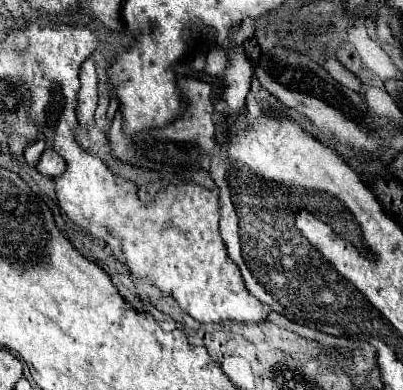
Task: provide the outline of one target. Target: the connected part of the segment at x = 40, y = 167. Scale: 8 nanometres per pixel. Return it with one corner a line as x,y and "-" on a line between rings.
45,150
39,164
37,164
37,172
57,180
63,174
63,170
65,170
63,158
59,154
55,154
55,150

